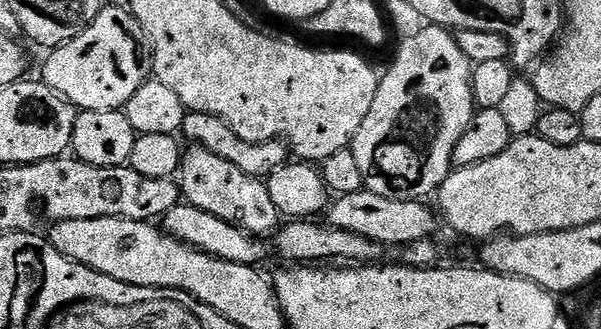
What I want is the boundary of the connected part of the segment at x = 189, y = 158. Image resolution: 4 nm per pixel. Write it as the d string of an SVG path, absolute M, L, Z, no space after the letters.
M192 144L182 154L179 186L184 200L193 207L222 217L251 235L267 237L280 226L281 214L271 200L268 184L262 179L251 177L243 169L232 165L231 161L226 161L205 147Z

